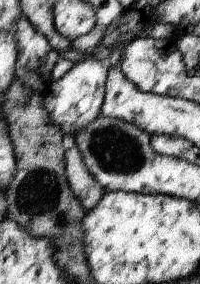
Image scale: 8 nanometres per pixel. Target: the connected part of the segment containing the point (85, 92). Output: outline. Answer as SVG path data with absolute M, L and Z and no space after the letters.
M94 50L84 51L85 57L74 63L71 69L58 81L44 91L45 109L50 113L50 121L62 129L62 134L74 136L80 129L85 129L101 115L105 95L108 71L107 62L94 56Z

